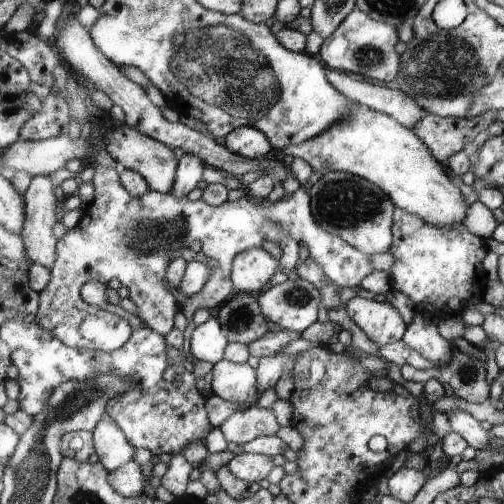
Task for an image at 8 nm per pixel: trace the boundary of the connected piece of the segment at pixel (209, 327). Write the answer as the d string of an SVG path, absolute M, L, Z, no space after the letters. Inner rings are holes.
M214 317L196 327L190 336L190 352L198 360L216 364L224 359L224 349L229 343L219 320Z

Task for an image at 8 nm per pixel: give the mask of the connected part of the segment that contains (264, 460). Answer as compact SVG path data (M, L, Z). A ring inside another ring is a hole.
M242 453L232 458L227 463L228 468L236 475L236 478L249 483L258 483L270 474L275 467L272 457L263 454Z

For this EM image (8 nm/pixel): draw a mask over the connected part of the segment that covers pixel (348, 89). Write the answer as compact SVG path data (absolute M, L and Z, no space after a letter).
M325 66L328 82L346 95L350 101L367 106L380 113L386 113L401 122L406 128L413 129L415 124L427 114L415 98L405 95L400 89L390 89L364 80L356 80L348 74Z

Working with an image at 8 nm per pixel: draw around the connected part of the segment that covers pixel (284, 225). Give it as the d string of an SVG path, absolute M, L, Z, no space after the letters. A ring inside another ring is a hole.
M100 165L94 169L94 198L86 206L85 214L80 222L68 229L66 234L57 240L55 265L49 269L51 279L40 293L40 308L34 320L67 346L107 353L120 348L132 336L133 328L125 318L86 304L86 301L81 297L80 290L90 281L106 286L106 282L110 282L112 276L116 280L120 280L120 284L124 288L128 288L129 298L136 305L136 312L143 323L153 331L166 336L174 329L174 316L176 316L178 309L181 309L182 314L187 320L190 320L198 308L212 310L212 308L226 303L228 298L232 298L232 292L234 292L234 288L232 288L232 260L236 258L238 253L246 249L262 247L264 240L279 245L281 237L284 234L290 234L299 246L306 246L309 258L315 260L322 267L330 282L338 287L350 288L360 285L361 280L374 270L372 258L369 255L354 248L353 245L349 245L345 240L342 240L342 237L329 233L316 222L312 216L310 195L306 189L296 185L291 186L282 198L274 202L270 201L268 197L254 199L246 194L234 201L226 199L224 204L215 207L202 199L190 201L188 197L179 199L170 193L150 190L142 196L135 197L124 186L120 186L121 177L117 169L101 167ZM182 234L184 234L184 246L190 246L198 238L201 242L202 254L208 258L214 258L218 262L218 266L211 268L212 275L207 278L202 290L187 297L184 304L180 306L172 291L166 290L162 282L166 280L167 264L180 254Z

